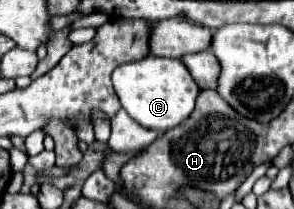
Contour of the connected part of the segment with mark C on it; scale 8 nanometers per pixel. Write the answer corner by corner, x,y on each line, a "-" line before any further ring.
146,56
140,62
128,62
118,66
112,72
112,82
120,104
130,114
130,118
144,128
160,132
166,132
186,120
194,110
194,102
200,92
198,84
194,84
188,68
184,68
180,60
156,56

